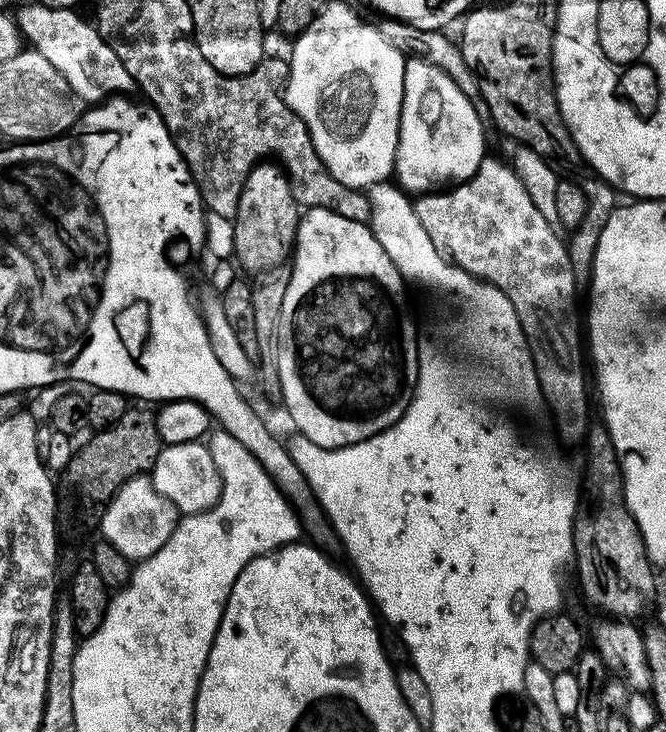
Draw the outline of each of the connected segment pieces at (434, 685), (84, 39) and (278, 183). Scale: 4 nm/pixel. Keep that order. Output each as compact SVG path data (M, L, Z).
M385 182L383 184L373 184L370 189L370 199L372 201L370 227L374 235L378 238L382 250L386 250L386 254L390 254L390 262L394 262L394 266L398 269L401 276L404 277L405 281L412 283L413 280L414 283L421 284L426 291L433 292L433 294L436 295L436 301L433 302L432 309L429 310L428 317L425 318L424 324L422 320L422 331L418 336L418 343L420 345L420 365L418 366L418 378L416 379L416 389L412 395L412 401L410 402L408 409L402 414L402 418L398 418L398 422L394 422L394 426L390 426L384 432L374 434L368 440L363 440L357 444L351 444L345 448L323 448L314 442L310 442L310 438L306 438L299 434L292 434L292 437L287 437L286 447L288 453L294 458L298 470L302 470L306 482L312 487L312 495L316 503L324 509L325 516L328 517L333 528L335 528L336 535L340 538L343 551L348 551L349 558L356 563L356 568L360 571L360 576L358 575L359 583L363 585L367 595L374 601L379 615L383 617L383 619L385 616L385 618L396 627L397 634L395 635L398 637L399 642L407 648L407 655L410 657L411 667L418 670L418 674L424 683L426 693L428 692L428 700L432 703L432 706L430 706L430 716L484 716L484 708L488 708L488 710L498 710L497 705L500 704L500 696L506 695L507 692L517 691L519 693L521 689L523 689L524 675L526 674L526 668L530 663L528 643L532 637L534 626L539 620L544 619L544 617L549 614L555 613L557 609L559 609L556 607L559 606L560 599L564 596L563 590L560 589L560 567L562 567L567 560L569 563L570 557L573 555L572 520L576 516L576 509L582 500L582 488L578 483L577 477L576 480L572 477L571 466L568 465L558 453L551 452L546 445L539 444L536 440L531 440L531 438L524 433L523 426L520 425L532 424L540 415L545 415L546 405L540 394L540 383L536 377L536 371L534 370L534 362L532 361L532 352L528 348L528 340L524 337L524 331L518 322L518 314L514 310L510 298L506 298L506 294L502 294L502 290L498 290L493 284L487 284L484 280L477 280L476 277L470 275L466 270L462 270L456 264L451 264L449 260L440 256L438 250L434 250L434 242L430 242L430 234L426 234L426 230L422 230L422 222L418 222L418 214L416 213L409 193L401 190L395 183Z
M36 2L22 5L14 12L14 19L21 37L27 43L29 40L34 51L42 54L42 58L66 78L70 90L74 90L81 101L103 102L117 94L131 93L134 82L130 70L122 66L118 54L114 54L112 47L100 37L100 29L95 23L88 21L87 24L78 13L71 8L48 8L43 2Z
M279 163L257 164L242 186L238 210L232 220L230 247L236 251L235 263L239 267L241 264L249 274L268 272L285 263L296 243L296 227L300 225L301 215L292 193L292 185Z

